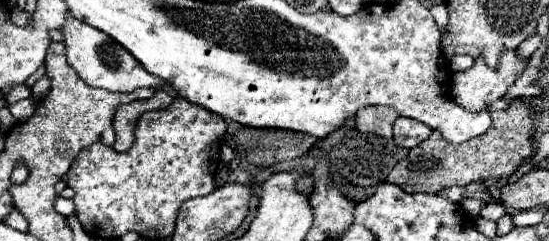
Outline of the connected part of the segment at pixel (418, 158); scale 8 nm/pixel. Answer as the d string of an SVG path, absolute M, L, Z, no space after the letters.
M512 101L506 111L492 111L492 127L488 133L478 135L462 145L452 145L442 139L440 133L432 133L428 141L410 149L414 157L408 157L406 163L400 161L392 173L390 183L396 183L406 193L440 193L446 187L470 185L472 181L486 181L490 177L502 179L510 177L526 159L532 157L532 119L528 107L522 101Z

